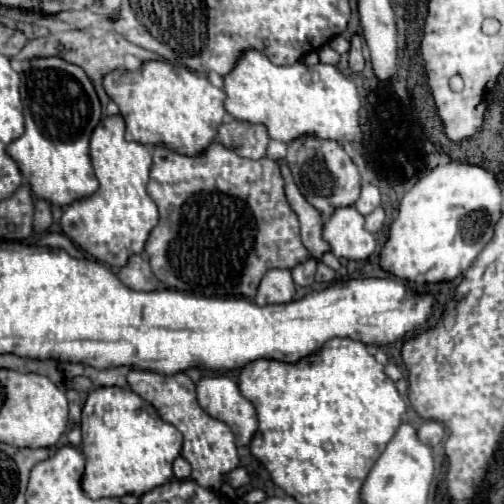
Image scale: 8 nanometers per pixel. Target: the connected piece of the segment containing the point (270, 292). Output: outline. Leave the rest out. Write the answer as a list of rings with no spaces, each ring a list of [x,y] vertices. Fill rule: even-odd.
[[[268,270],[258,286],[256,304],[282,304],[294,298],[294,280],[290,270]]]

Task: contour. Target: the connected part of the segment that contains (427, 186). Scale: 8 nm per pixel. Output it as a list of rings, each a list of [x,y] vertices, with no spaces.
[[[450,160],[444,166],[428,170],[402,198],[398,218],[390,226],[390,238],[380,252],[380,264],[384,270],[398,278],[414,282],[442,282],[454,280],[472,266],[486,242],[494,236],[494,226],[502,216],[502,190],[496,174],[482,164],[468,164]]]

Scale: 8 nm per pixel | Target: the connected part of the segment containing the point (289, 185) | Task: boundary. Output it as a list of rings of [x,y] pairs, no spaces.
[[[280,162],[280,168],[282,168],[282,174],[286,178],[286,196],[288,196],[288,202],[290,206],[294,208],[294,212],[298,214],[298,220],[300,220],[300,230],[302,230],[302,244],[308,248],[310,256],[314,260],[320,262],[320,258],[330,252],[330,246],[326,246],[326,240],[322,238],[322,216],[320,212],[310,206],[304,196],[298,192],[296,184],[292,182],[292,176],[290,176],[290,170],[284,162]]]

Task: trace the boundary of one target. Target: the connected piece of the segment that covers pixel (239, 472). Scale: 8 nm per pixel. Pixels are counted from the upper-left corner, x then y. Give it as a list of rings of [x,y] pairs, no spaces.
[[[234,468],[234,470],[230,470],[230,474],[226,474],[224,476],[224,480],[230,484],[230,486],[234,486],[234,488],[240,488],[240,486],[244,486],[244,484],[248,484],[248,472],[244,470],[244,468]]]

